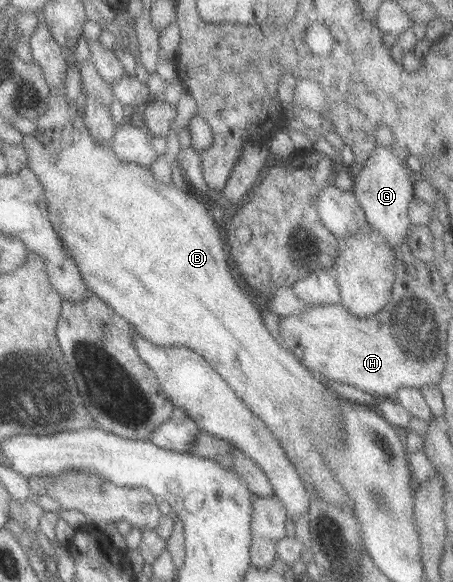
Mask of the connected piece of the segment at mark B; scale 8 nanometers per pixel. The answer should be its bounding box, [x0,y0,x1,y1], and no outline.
[20,19,351,511]

